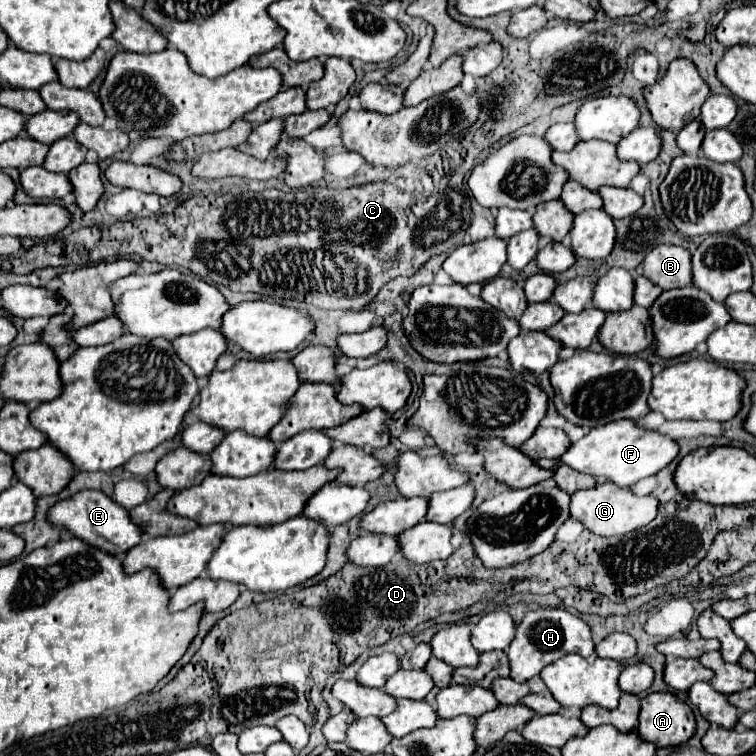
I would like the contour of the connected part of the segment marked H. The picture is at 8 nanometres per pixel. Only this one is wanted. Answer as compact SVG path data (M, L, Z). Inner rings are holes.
M538 608L534 612L528 612L524 620L516 626L516 636L508 646L510 678L516 682L528 682L530 678L538 676L544 666L556 662L570 652L576 652L582 658L590 658L594 654L594 644L590 636L592 634L588 624L564 608Z

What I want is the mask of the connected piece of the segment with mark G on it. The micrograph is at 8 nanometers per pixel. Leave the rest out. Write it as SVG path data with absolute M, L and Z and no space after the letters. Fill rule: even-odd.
M600 482L590 490L578 490L576 494L572 494L570 512L590 532L598 536L614 536L632 532L652 522L658 514L658 500L654 496L636 496L630 488L620 488L614 482Z

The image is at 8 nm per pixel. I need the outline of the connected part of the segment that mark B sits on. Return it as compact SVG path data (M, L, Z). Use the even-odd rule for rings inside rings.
M658 246L636 268L638 276L646 276L662 290L692 284L692 254L682 246Z

